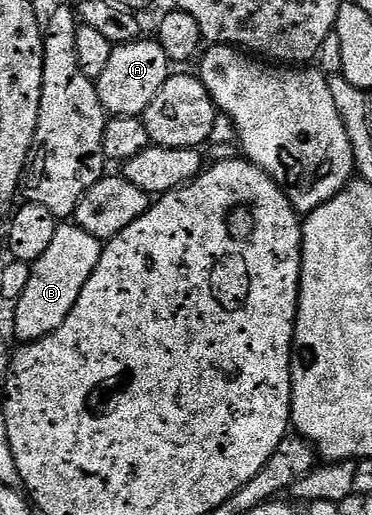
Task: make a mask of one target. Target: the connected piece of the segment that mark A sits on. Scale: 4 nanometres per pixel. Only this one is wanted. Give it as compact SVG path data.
M147 37L135 39L133 43L117 43L110 53L110 61L102 77L94 80L96 92L105 112L113 115L143 116L145 109L158 97L158 89L166 85L170 74L170 61L158 41L152 43Z

